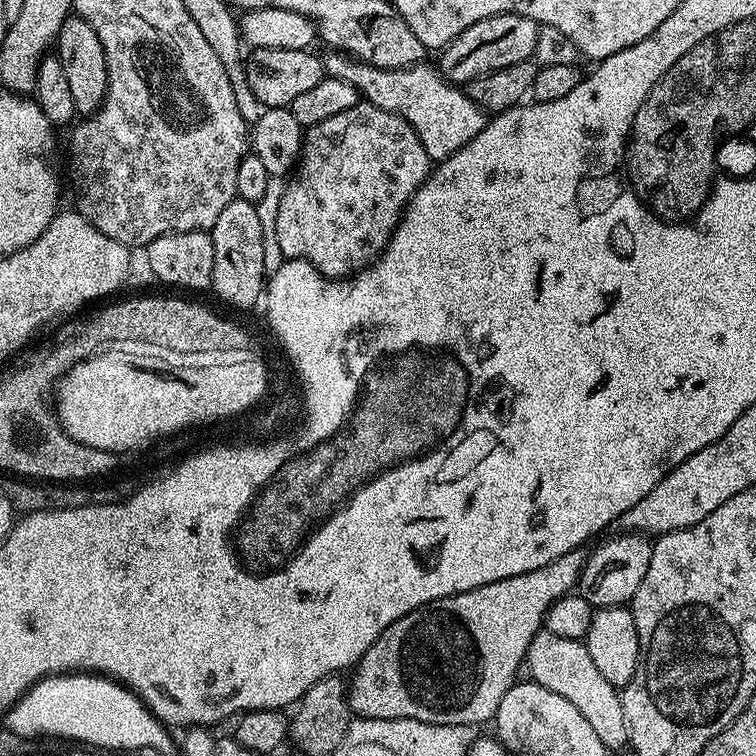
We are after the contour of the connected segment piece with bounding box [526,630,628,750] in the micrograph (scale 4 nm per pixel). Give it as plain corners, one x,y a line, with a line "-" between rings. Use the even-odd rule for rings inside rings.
542,630
530,642
526,657
526,672
530,675
531,683
546,686
546,690
566,698
578,709
578,714
590,722
594,734
598,734
602,746
609,750
625,747
628,744
628,727
626,714
622,714
620,692
602,678
598,666
590,659
590,650
584,640
561,638
558,634
550,634

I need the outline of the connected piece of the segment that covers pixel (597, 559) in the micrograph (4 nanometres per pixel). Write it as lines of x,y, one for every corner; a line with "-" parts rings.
644,534
619,535
609,540
601,539
601,544
592,553
587,553
584,568
580,571
578,595
586,598
593,609
631,605
634,594
638,594
638,586
642,586
642,578
646,578
646,569
650,567
653,541

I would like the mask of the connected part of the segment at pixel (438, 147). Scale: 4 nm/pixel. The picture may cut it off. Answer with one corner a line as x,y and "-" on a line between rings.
335,50
327,54
329,56
323,57
325,73
333,80
350,82
350,86
354,86
354,90
358,90
367,103
390,110
410,122
429,161
439,162
450,158
450,154
462,150
462,146
466,146
484,129
484,109
472,101
463,87
449,84
428,62
412,64
409,68
379,68

